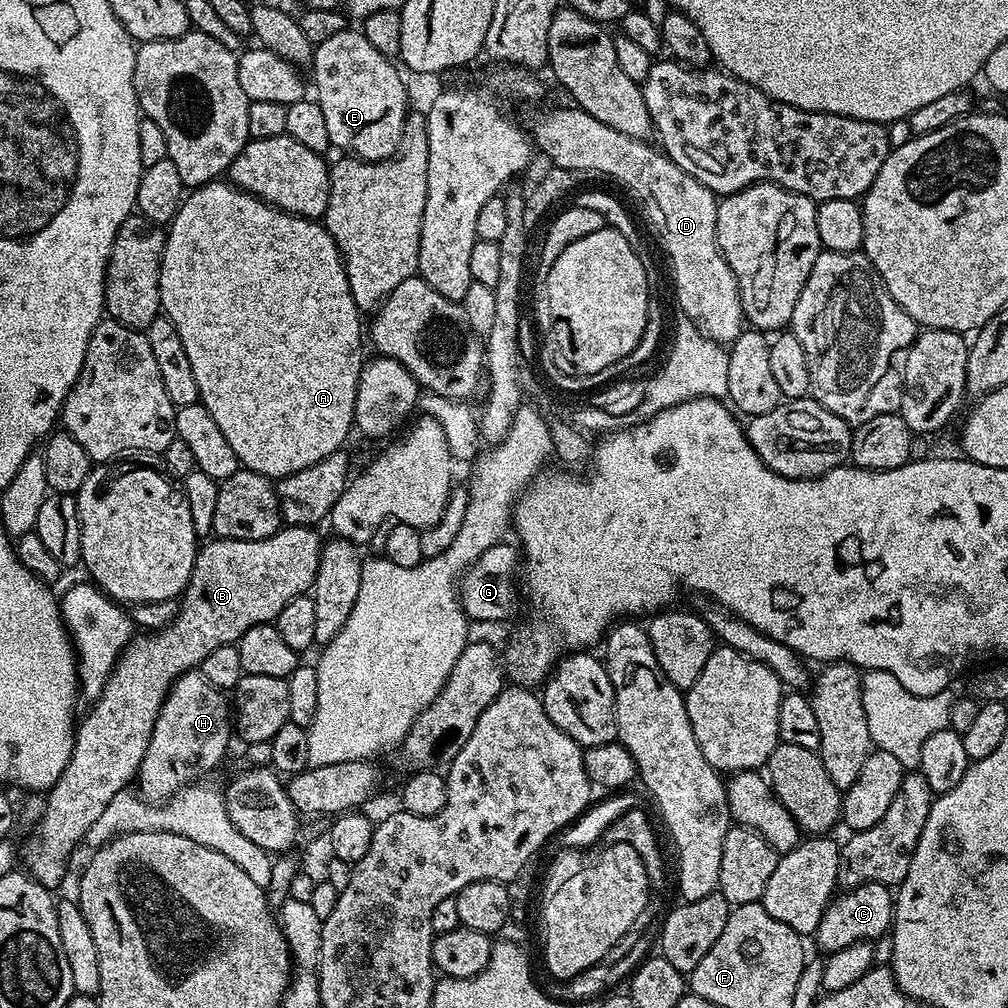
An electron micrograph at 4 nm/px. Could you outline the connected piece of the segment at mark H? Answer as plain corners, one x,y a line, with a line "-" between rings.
199,670
187,672
185,676
179,676
168,691
164,699
164,705
160,716
154,722
154,730
150,734
150,746
146,750
146,756
140,763
138,773
139,791
143,799
149,802
163,802
175,795
185,785
191,785
203,772
216,768
224,760
228,752
228,743
234,740
234,720
230,715
230,704
224,701
225,693
216,688

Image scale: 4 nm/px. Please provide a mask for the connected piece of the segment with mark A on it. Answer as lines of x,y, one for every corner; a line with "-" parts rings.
223,179
211,180
201,188
191,189
180,201
176,217
166,228
164,253
160,259
160,306
163,315
174,322
178,338
182,338
182,346
194,370
194,382
198,382
199,403
210,410
210,418
218,422
218,430
226,434
230,450
234,450
243,467
269,478
279,478
306,470
306,466
314,466
314,462
322,462
322,458
345,447
344,439
354,428
354,398
358,394
360,370
366,363
366,356
360,353
362,313
350,294
344,259
340,257
334,238
320,220
291,216

